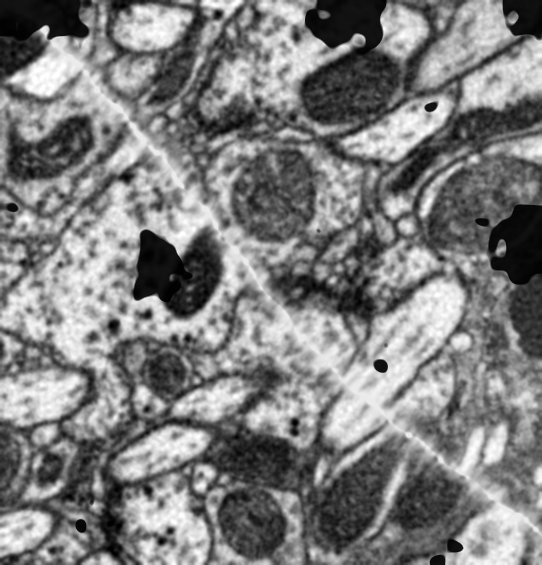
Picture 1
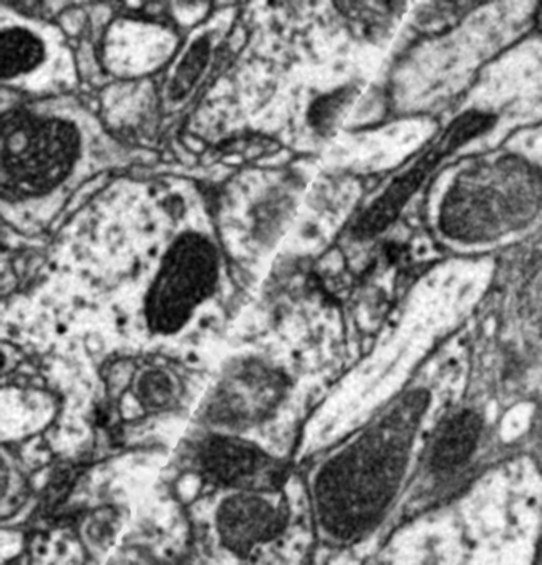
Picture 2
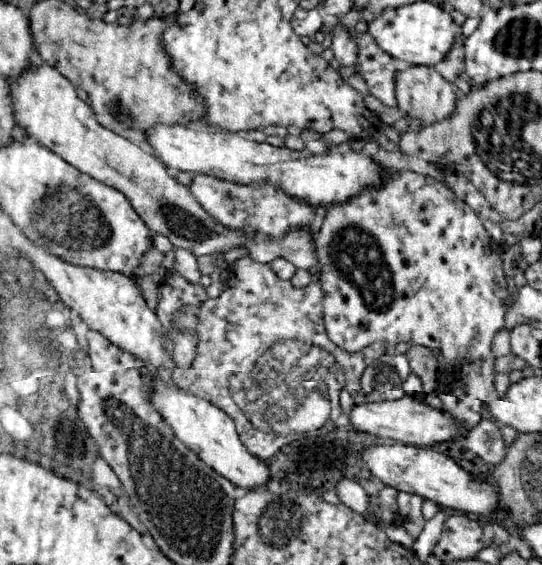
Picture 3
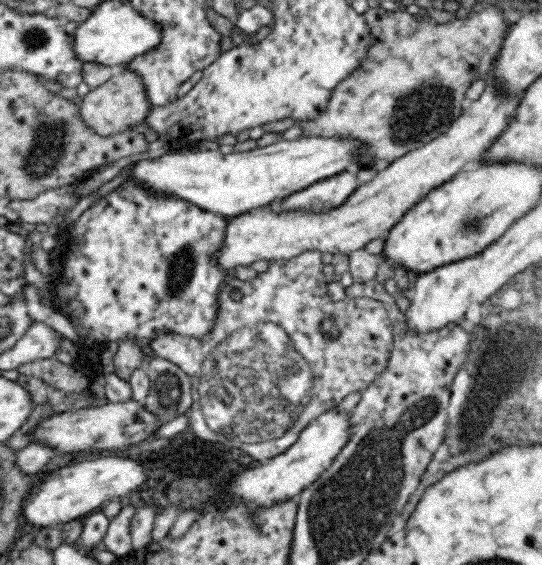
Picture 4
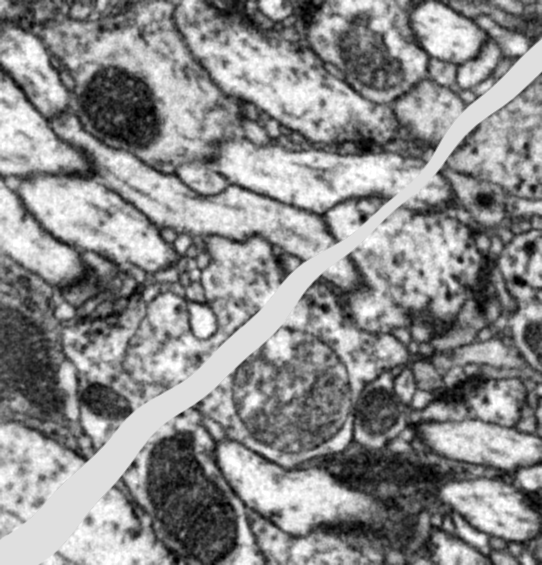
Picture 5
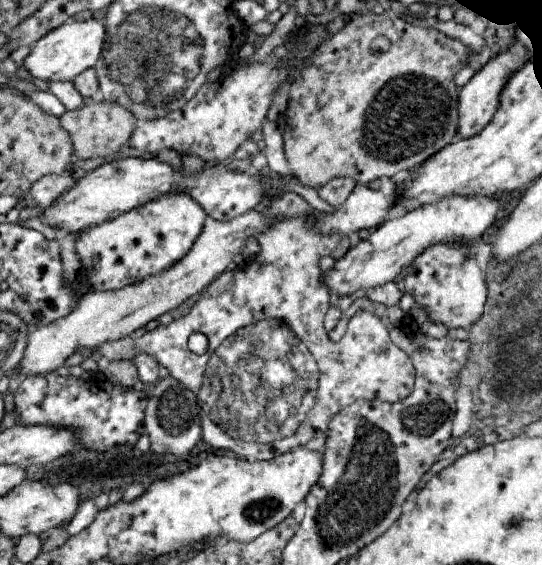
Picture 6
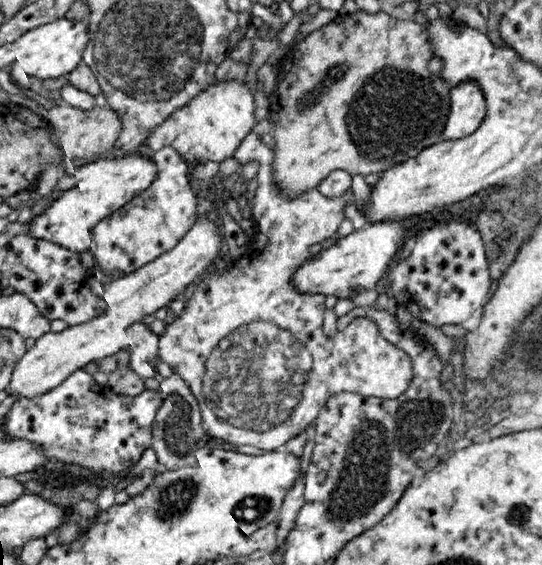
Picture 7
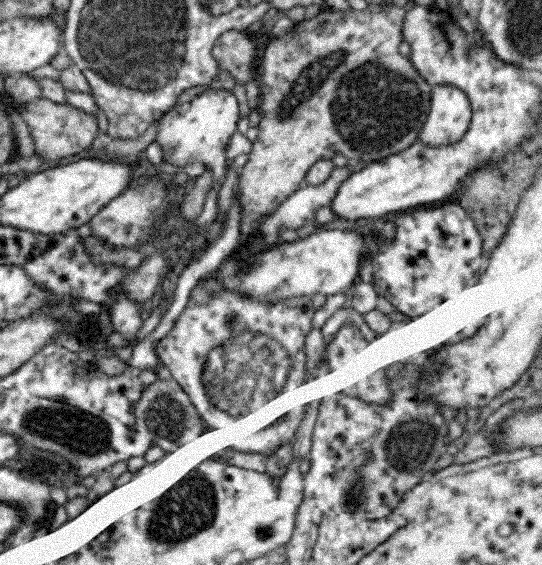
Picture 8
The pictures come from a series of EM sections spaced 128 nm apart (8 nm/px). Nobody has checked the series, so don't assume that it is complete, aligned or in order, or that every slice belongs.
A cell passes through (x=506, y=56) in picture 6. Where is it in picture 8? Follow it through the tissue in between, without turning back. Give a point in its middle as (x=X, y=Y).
(x=450, y=114)

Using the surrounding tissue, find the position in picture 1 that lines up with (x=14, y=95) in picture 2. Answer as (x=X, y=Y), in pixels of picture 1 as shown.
(x=27, y=85)

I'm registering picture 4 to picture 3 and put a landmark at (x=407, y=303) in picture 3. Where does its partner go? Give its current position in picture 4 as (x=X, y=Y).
(x=143, y=302)

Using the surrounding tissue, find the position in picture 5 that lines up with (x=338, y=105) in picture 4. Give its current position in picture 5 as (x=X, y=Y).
(x=193, y=95)

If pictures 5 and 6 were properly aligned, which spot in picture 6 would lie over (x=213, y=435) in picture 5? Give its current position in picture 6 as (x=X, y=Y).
(x=335, y=428)

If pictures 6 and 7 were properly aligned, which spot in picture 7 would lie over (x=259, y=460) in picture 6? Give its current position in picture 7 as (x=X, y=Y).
(x=255, y=453)

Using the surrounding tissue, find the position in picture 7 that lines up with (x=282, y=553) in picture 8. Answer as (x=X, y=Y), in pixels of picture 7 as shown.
(x=263, y=534)

